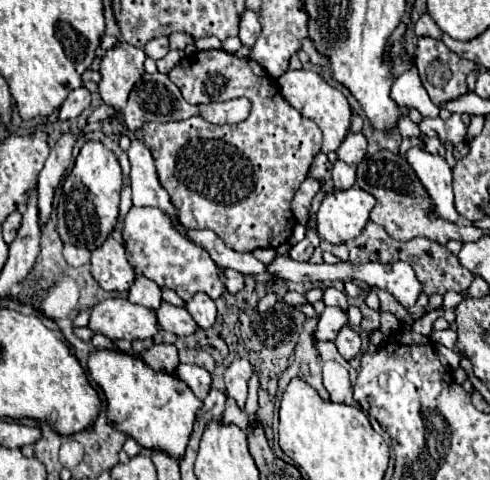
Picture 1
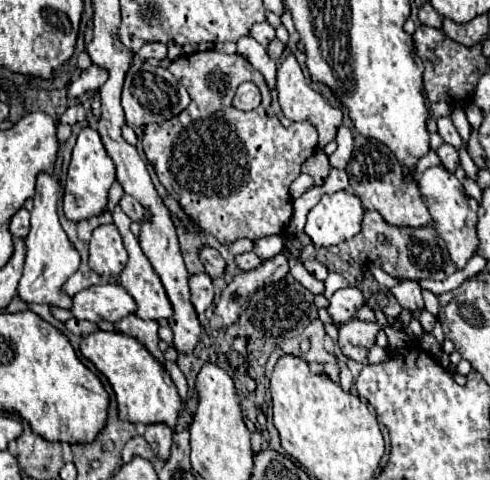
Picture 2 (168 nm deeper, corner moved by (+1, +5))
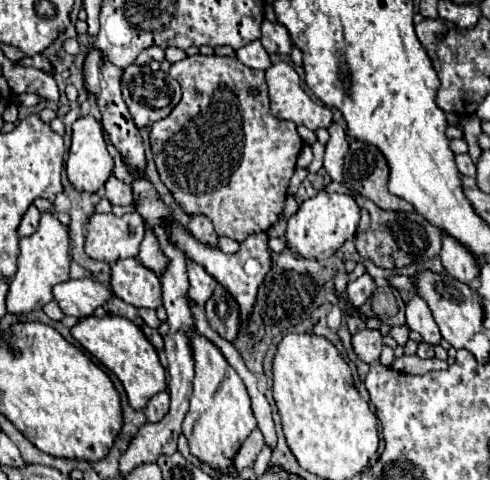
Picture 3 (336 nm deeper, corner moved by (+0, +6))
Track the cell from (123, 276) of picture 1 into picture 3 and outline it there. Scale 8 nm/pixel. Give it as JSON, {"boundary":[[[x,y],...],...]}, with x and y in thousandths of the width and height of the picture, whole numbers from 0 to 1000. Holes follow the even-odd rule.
{"boundary":[[[278,442],[233,450],[192,446],[180,458],[176,529],[188,542],[233,550],[245,538],[282,533],[286,504],[294,496],[294,467]]]}

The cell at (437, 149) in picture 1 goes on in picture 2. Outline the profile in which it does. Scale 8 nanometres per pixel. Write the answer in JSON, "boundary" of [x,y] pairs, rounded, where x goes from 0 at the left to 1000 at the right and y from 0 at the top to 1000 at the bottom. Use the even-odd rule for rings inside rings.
{"boundary":[[[900,302],[896,310],[892,310],[892,323],[896,323],[896,331],[904,335],[904,344],[908,344],[908,352],[912,356],[920,356],[920,360],[929,360],[929,352],[937,348],[937,319],[933,319],[933,310],[924,306],[924,302]]]}

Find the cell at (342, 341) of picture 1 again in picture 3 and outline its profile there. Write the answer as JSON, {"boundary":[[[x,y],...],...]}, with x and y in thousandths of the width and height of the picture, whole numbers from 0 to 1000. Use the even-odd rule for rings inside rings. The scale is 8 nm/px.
{"boundary":[[[731,688],[727,696],[718,696],[718,725],[722,738],[739,750],[739,754],[763,754],[776,746],[776,729],[780,729],[780,696],[776,688]]]}

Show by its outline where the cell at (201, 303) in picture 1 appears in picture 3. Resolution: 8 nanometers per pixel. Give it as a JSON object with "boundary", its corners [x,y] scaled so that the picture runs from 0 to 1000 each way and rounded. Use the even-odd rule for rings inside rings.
{"boundary":[[[384,542],[384,575],[388,575],[388,617],[404,638],[416,638],[441,600],[441,583],[396,542]]]}

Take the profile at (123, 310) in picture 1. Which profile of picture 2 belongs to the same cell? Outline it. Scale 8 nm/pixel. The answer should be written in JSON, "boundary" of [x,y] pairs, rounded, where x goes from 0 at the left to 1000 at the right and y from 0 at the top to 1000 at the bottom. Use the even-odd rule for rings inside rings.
{"boundary":[[[202,590],[186,594],[145,619],[145,652],[157,665],[182,665],[190,673],[202,673],[206,665],[218,665],[227,673],[259,660],[263,652],[276,652],[276,627],[271,619],[235,590]]]}

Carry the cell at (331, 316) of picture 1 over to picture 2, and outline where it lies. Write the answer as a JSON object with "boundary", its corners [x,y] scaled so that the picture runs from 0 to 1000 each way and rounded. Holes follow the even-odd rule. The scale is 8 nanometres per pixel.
{"boundary":[[[704,598],[704,602],[684,606],[684,615],[676,619],[671,652],[688,677],[700,677],[729,656],[729,648],[741,631],[745,631],[745,623],[741,623],[741,610],[733,598]]]}

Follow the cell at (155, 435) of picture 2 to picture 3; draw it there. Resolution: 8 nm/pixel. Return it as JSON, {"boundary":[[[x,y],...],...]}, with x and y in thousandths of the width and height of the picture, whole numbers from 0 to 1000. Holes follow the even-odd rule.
{"boundary":[[[327,817],[298,842],[294,867],[298,867],[302,879],[318,883],[343,863],[343,854],[347,854],[347,825],[343,825],[343,817]]]}

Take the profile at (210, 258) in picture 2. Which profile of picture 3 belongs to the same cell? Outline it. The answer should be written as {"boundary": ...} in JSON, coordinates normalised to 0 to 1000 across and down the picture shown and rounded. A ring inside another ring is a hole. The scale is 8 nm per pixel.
{"boundary":[[[392,450],[388,467],[384,467],[384,479],[404,504],[412,504],[420,513],[433,513],[433,517],[445,517],[445,492],[437,483],[433,463],[420,450]]]}

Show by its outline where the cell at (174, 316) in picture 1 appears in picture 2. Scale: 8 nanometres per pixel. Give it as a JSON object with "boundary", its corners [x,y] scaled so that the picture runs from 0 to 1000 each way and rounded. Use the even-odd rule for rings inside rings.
{"boundary":[[[243,427],[227,440],[227,448],[231,448],[231,465],[239,469],[239,477],[243,477],[247,494],[251,494],[251,506],[255,506],[255,519],[259,519],[259,531],[263,531],[255,560],[251,560],[251,569],[243,573],[243,590],[247,590],[247,598],[259,602],[259,610],[276,623],[276,635],[280,635],[276,656],[288,660],[288,665],[312,665],[312,669],[320,669],[320,665],[345,665],[345,660],[353,656],[349,631],[345,631],[341,610],[337,610],[337,602],[333,602],[333,594],[329,594],[329,585],[324,585],[324,573],[312,565],[304,540],[292,531],[280,494],[263,481],[267,456],[247,440]]]}

